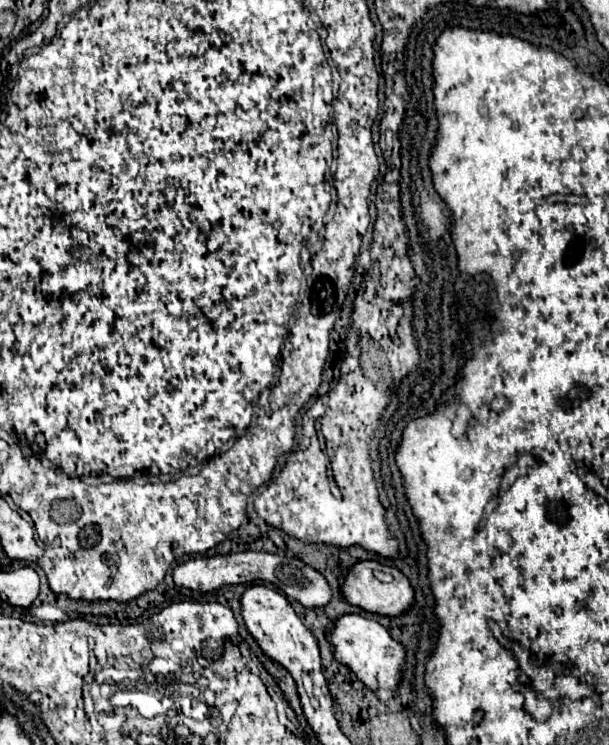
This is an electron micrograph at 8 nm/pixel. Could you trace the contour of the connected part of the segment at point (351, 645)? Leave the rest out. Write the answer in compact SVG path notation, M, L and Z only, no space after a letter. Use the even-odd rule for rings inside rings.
M354 613L342 615L338 617L336 625L326 633L326 639L330 641L336 659L340 659L340 663L354 671L366 687L370 687L372 691L382 687L388 691L396 691L400 669L404 665L404 647L398 641L394 641L380 623Z

